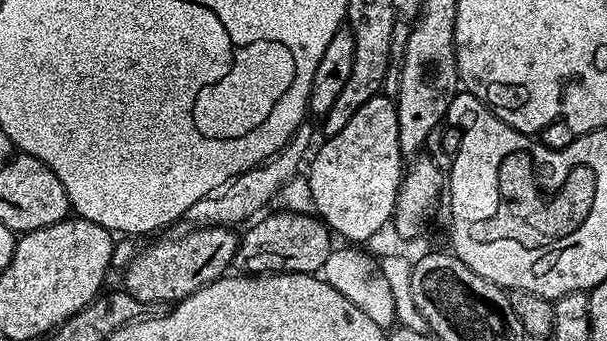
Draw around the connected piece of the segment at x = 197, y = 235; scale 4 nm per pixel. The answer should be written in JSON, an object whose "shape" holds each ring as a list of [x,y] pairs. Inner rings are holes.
{"shape":[[[205,226],[191,228],[186,232],[188,234],[176,242],[159,242],[156,246],[149,247],[144,254],[143,251],[136,253],[122,271],[122,289],[129,296],[148,304],[174,304],[182,302],[202,286],[224,277],[235,261],[235,249],[239,246],[236,231],[225,226]]]}

